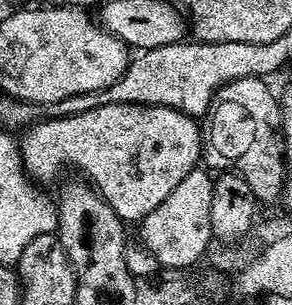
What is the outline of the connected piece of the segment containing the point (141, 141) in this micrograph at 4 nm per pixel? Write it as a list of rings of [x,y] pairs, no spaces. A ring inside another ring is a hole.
[[[136,103],[108,104],[88,112],[64,116],[62,119],[43,119],[28,126],[20,135],[22,163],[31,179],[54,179],[65,163],[79,167],[81,174],[112,205],[112,209],[123,221],[141,221],[190,171],[199,166],[202,159],[203,132],[197,118],[188,116],[174,108],[146,106]]]

